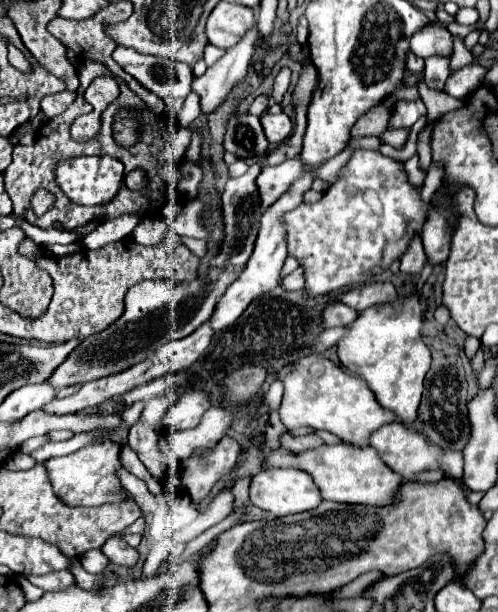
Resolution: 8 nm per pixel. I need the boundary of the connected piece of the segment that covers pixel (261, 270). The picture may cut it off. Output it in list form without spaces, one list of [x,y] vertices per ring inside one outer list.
[[[313,174],[301,176],[301,178],[299,178],[273,206],[269,206],[269,210],[263,214],[263,218],[261,218],[261,228],[259,228],[259,236],[257,236],[257,242],[255,242],[255,250],[253,250],[253,254],[251,254],[251,258],[249,258],[249,262],[247,262],[247,266],[245,266],[245,270],[243,270],[243,276],[239,276],[239,278],[227,288],[227,292],[219,298],[217,308],[215,308],[213,316],[211,316],[211,324],[213,324],[215,330],[227,330],[227,328],[231,328],[231,326],[237,322],[237,318],[247,310],[247,306],[249,306],[255,298],[259,298],[259,296],[263,296],[263,294],[275,290],[275,288],[281,284],[281,268],[283,268],[283,262],[285,262],[285,258],[287,258],[287,248],[285,248],[283,226],[279,224],[279,216],[281,216],[283,212],[295,208],[295,204],[299,204],[299,202],[303,200],[303,192],[311,188],[313,178],[315,178]]]

